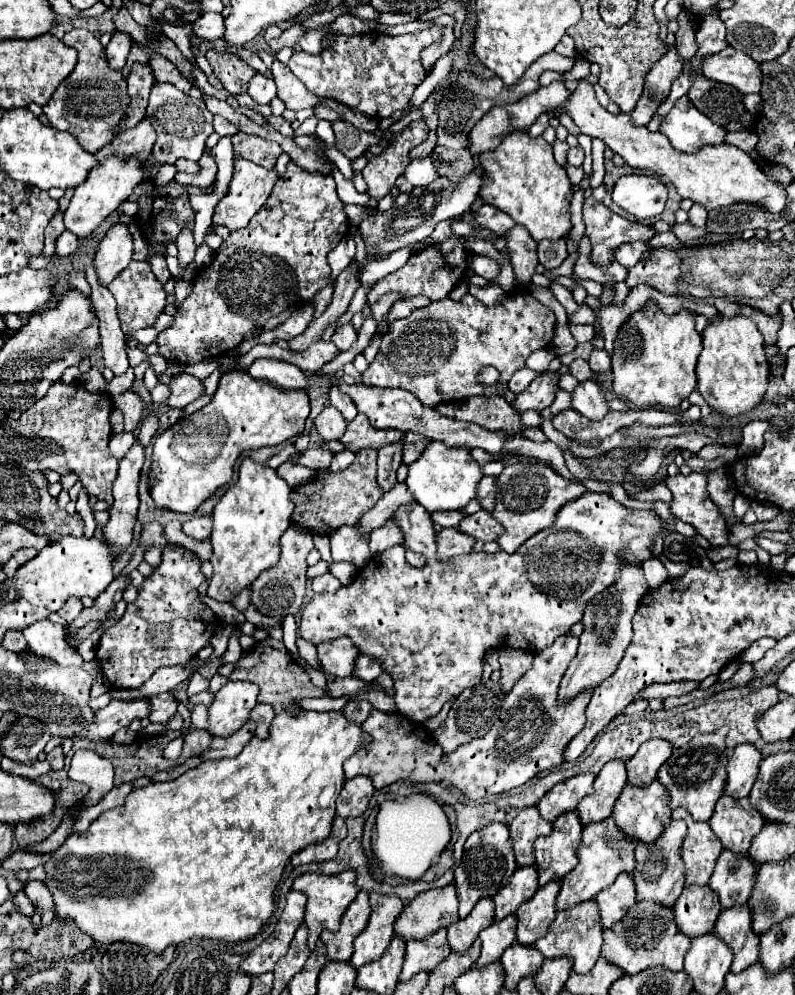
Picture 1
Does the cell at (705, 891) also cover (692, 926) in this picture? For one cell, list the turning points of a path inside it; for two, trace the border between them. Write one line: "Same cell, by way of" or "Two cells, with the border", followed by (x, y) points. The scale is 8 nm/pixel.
Same cell, by way of (698, 897), (690, 918)

